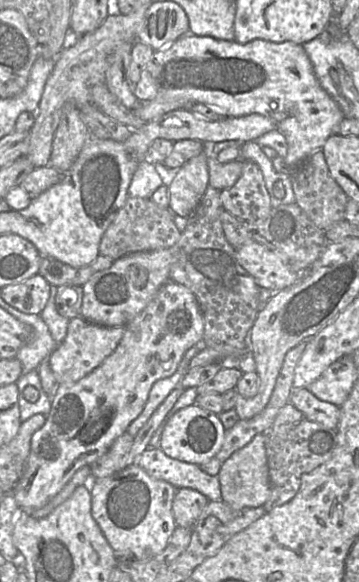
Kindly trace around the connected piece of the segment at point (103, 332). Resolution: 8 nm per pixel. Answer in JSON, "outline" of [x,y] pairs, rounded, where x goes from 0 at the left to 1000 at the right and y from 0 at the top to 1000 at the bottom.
{"outline":[[[226,543],[192,550],[187,574],[131,612],[131,622],[164,662],[206,660],[270,632],[326,596],[345,562],[295,562],[245,553]]]}

